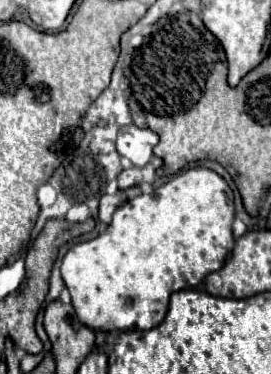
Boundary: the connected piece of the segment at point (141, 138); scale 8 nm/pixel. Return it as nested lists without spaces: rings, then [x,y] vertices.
[[[126,125],[118,133],[118,153],[132,161],[136,167],[144,167],[152,159],[152,149],[158,143],[158,135],[150,129],[140,129],[136,125]]]

